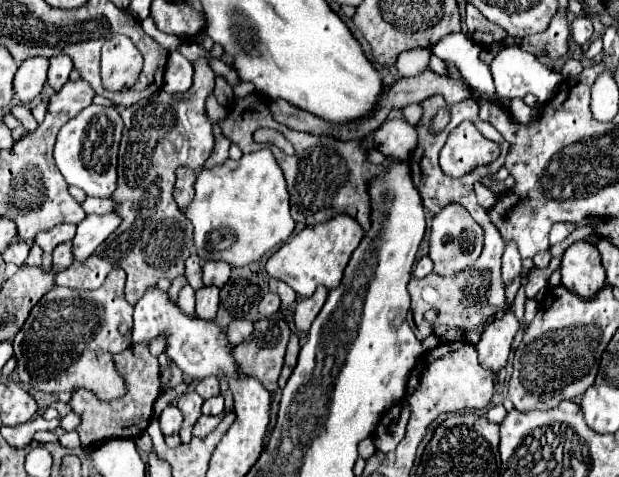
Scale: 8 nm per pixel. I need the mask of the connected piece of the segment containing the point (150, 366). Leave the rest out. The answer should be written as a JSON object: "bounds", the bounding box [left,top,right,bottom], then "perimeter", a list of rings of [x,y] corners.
{"bounds":[78,343,160,447],"perimeter":[[[136,343],[128,347],[126,351],[114,355],[116,367],[126,375],[128,383],[128,393],[120,399],[114,399],[110,403],[102,403],[92,399],[92,405],[82,413],[82,423],[78,425],[78,435],[82,439],[82,447],[90,447],[94,443],[100,443],[102,439],[112,439],[112,437],[136,437],[142,431],[146,431],[152,413],[154,413],[154,401],[160,395],[160,383],[158,383],[158,359],[148,351],[146,343]]]}

